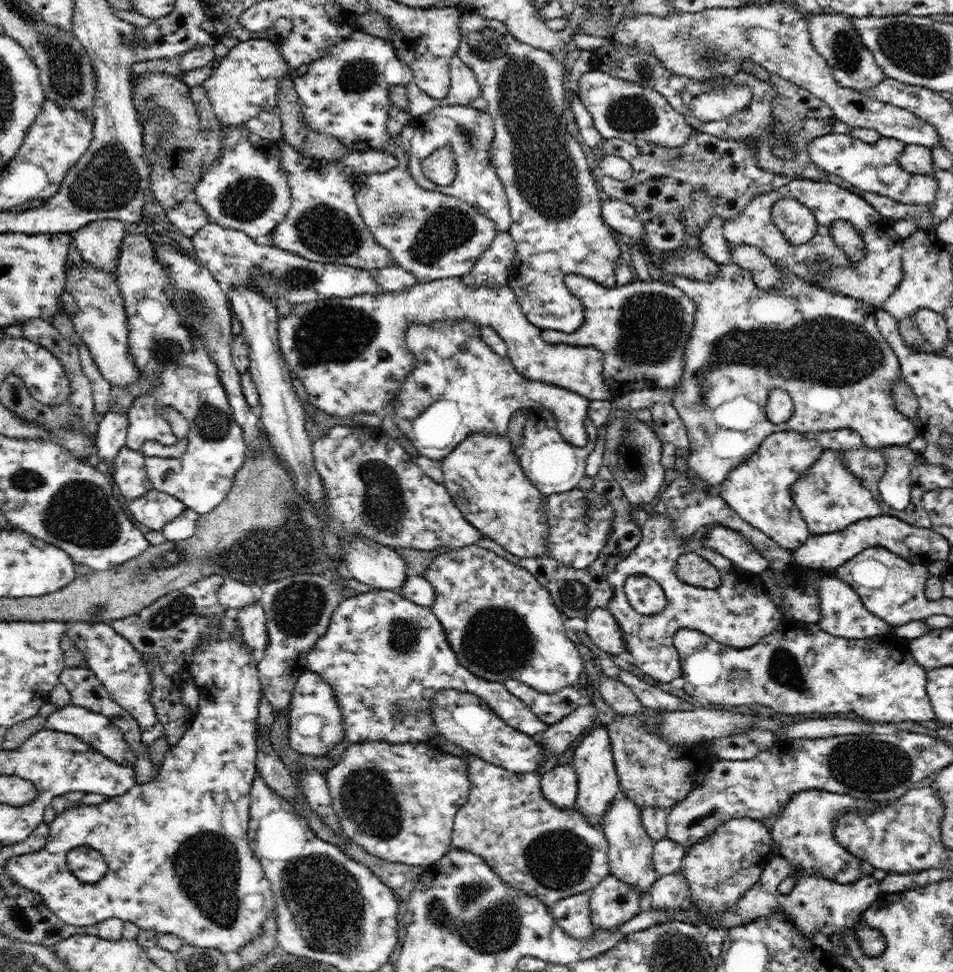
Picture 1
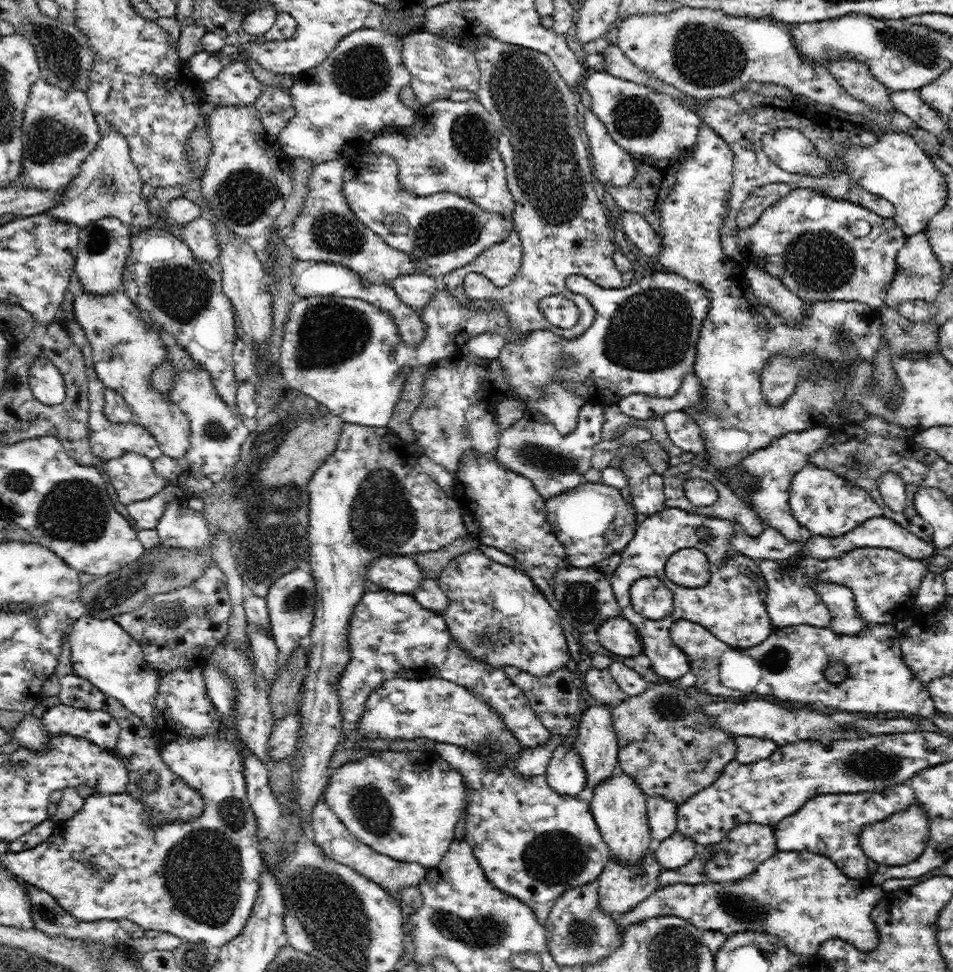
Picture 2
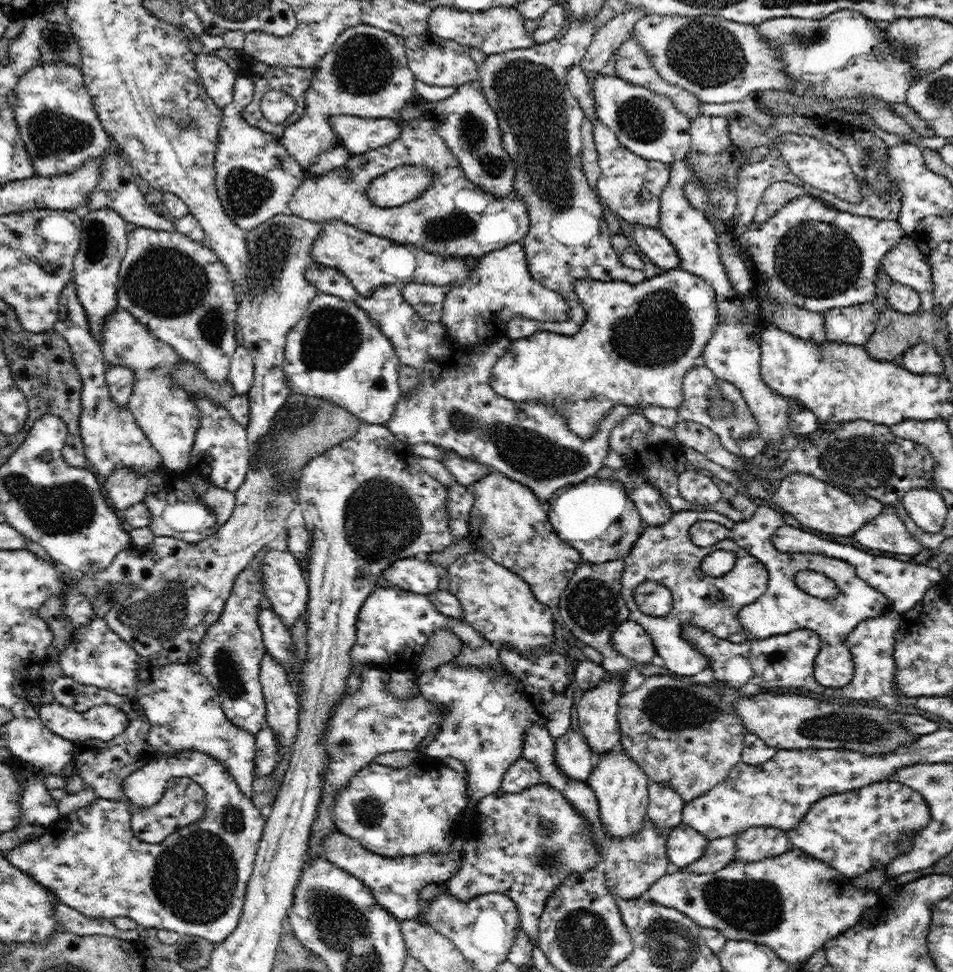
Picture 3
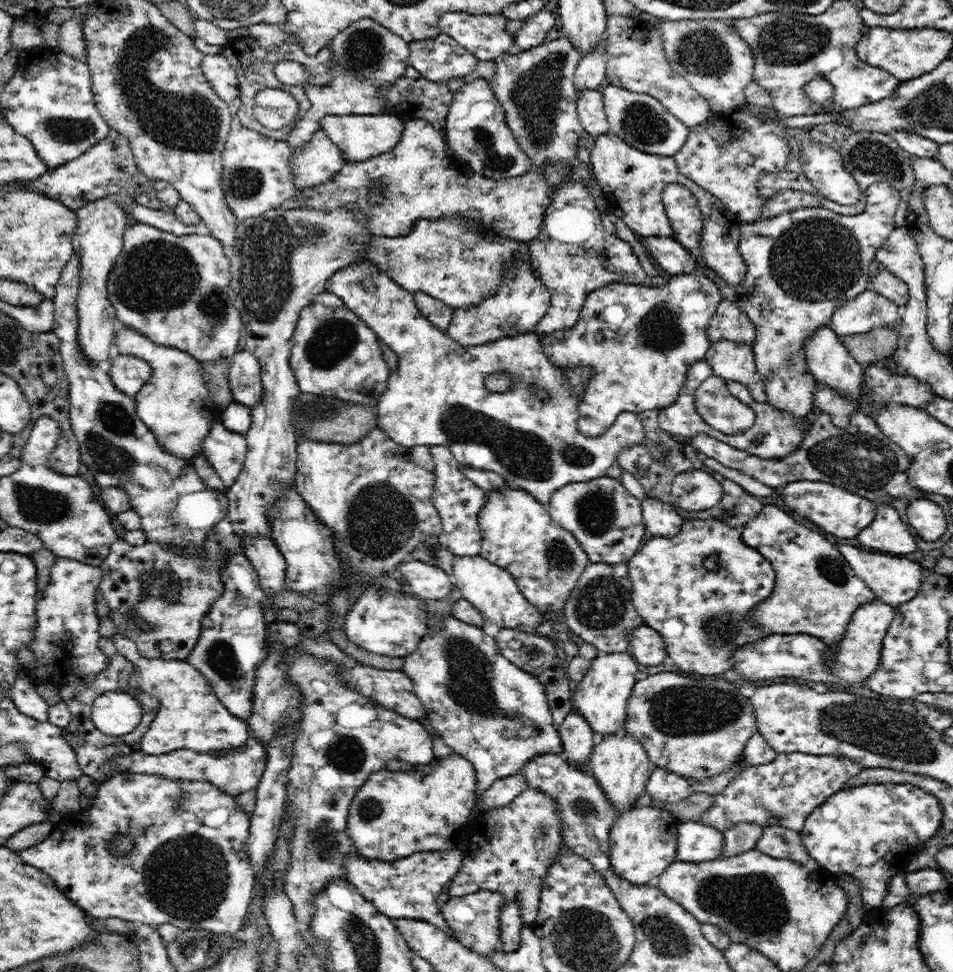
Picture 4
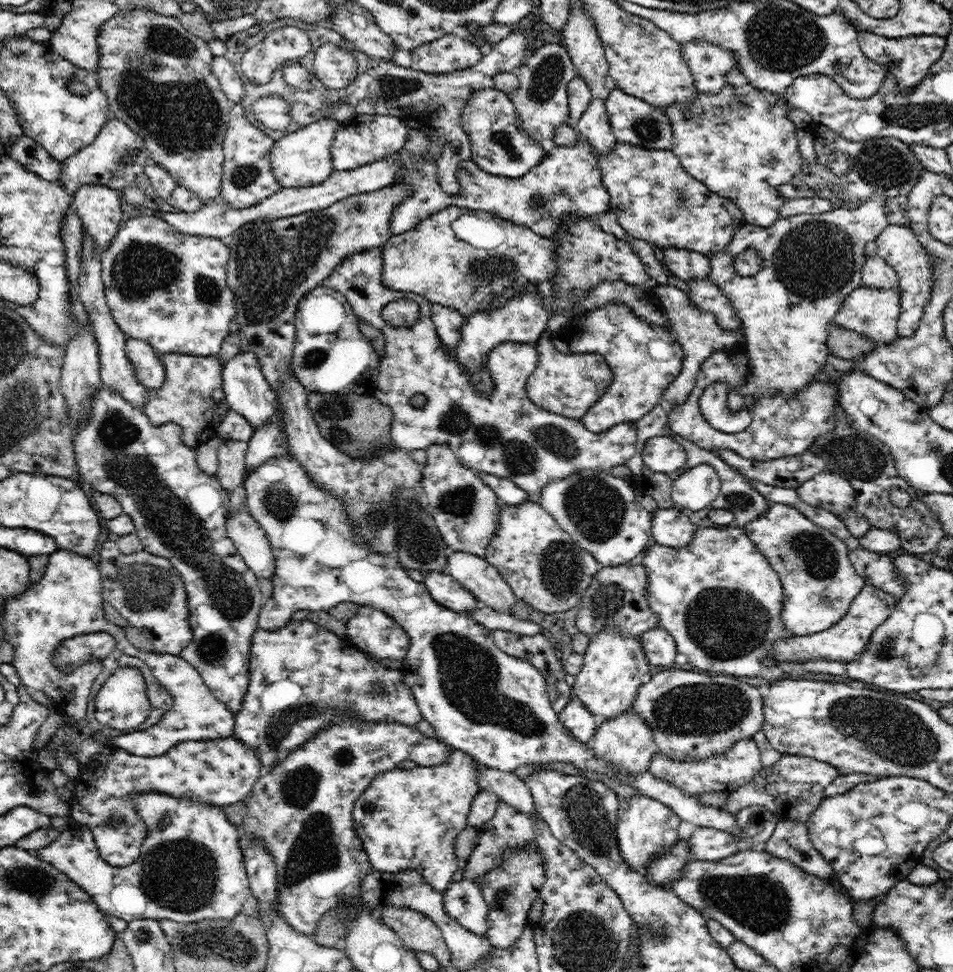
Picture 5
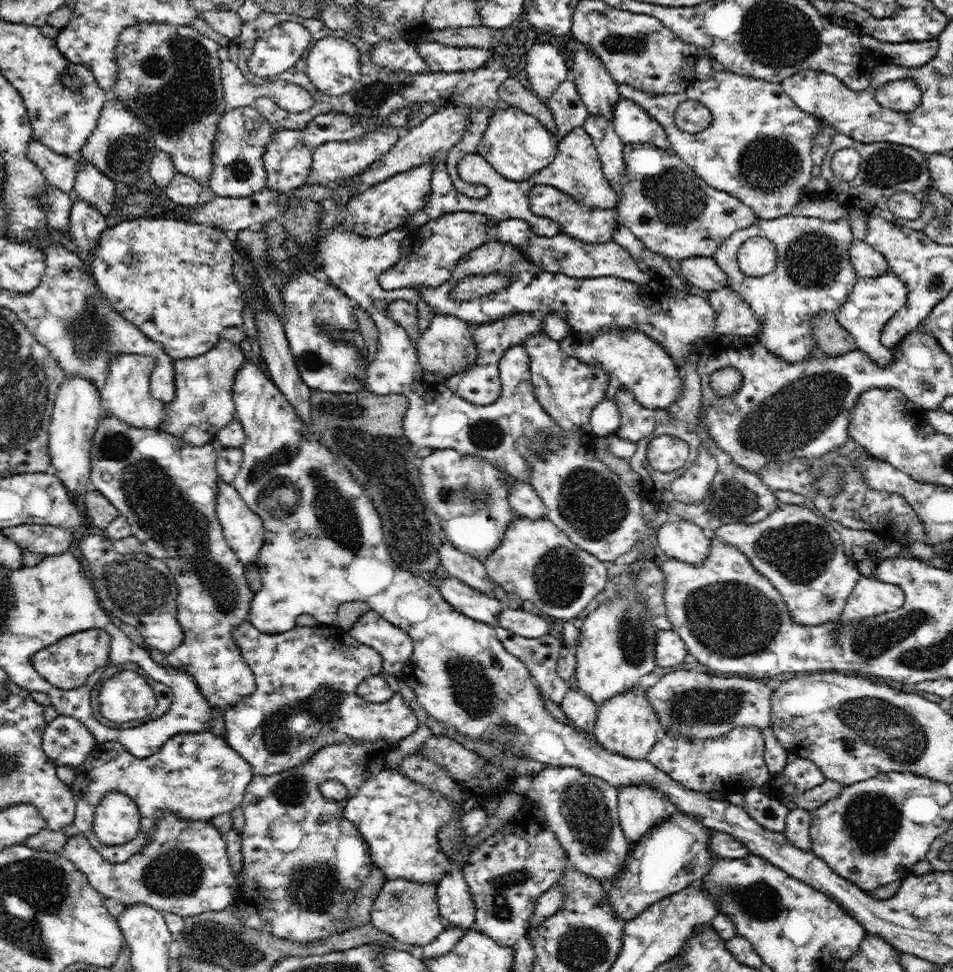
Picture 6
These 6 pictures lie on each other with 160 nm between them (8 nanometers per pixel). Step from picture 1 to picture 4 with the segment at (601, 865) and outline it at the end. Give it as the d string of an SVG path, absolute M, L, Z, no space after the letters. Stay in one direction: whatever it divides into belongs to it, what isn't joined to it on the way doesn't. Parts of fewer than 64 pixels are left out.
M529 786L510 804L480 812L467 828L469 843L458 874L448 883L449 896L462 897L480 890L499 891L507 902L515 902L521 908L522 922L524 926L530 927L539 911L542 878L546 876L550 862L557 857L559 851L569 850L562 841L560 826L562 819L556 801L550 799L546 793Z

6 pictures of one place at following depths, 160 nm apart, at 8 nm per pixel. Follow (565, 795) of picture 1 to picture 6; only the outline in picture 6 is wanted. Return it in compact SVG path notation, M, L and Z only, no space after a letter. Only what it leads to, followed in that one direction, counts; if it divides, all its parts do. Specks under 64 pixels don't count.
M579 687L568 688L560 704L568 721L582 733L593 735L597 722L597 704L584 694Z

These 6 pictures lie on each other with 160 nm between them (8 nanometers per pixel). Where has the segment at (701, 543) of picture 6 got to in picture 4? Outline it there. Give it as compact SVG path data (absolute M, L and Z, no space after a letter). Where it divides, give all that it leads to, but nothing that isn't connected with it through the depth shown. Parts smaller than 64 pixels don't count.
M647 497L641 505L648 536L673 537L681 530L685 518L677 514L673 501L662 502L656 497Z

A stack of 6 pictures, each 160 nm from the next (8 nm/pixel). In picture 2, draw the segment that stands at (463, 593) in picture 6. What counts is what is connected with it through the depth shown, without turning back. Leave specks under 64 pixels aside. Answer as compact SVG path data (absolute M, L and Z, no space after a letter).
M379 556L367 568L367 578L382 589L412 594L426 578L414 556Z

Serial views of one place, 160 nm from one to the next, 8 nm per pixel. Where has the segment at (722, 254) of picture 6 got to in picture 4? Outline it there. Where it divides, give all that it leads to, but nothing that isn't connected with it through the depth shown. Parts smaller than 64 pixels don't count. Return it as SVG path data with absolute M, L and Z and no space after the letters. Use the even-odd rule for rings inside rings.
M880 181L868 186L860 214L844 216L816 206L760 221L741 221L739 252L747 265L744 281L730 286L705 267L702 275L714 281L723 299L736 304L754 323L754 363L764 381L766 400L774 408L795 418L811 415L816 380L806 362L805 340L829 323L838 308L870 287L870 263L894 232L900 198L890 182ZM718 376L704 380L694 398L700 419L724 434L740 434L754 424L755 410L736 399Z

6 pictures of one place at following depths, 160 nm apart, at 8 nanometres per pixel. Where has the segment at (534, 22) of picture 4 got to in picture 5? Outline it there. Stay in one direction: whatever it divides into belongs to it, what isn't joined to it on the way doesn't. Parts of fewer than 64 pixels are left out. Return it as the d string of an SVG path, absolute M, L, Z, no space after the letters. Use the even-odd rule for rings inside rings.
M278 18L272 20L270 24L266 24L266 27L258 27L254 24L248 30L244 30L239 34L234 34L225 40L227 51L225 57L232 61L238 76L241 76L244 85L244 94L241 98L241 105L244 107L245 115L248 120L257 126L260 130L263 130L270 138L275 141L280 140L282 136L292 134L298 129L308 126L311 122L325 117L325 112L328 107L331 107L332 103L346 103L354 105L354 112L360 114L381 114L381 115L394 115L405 121L410 118L417 118L421 124L427 124L435 130L438 134L441 144L441 153L435 160L437 162L437 179L444 192L455 194L461 191L460 183L457 179L457 168L460 161L464 158L468 159L471 156L471 142L469 141L467 133L463 130L460 122L460 114L464 110L464 107L468 104L470 97L483 88L494 87L494 76L501 72L515 72L524 58L524 52L526 52L526 39L527 34L523 30L515 30L496 44L492 44L487 51L485 51L483 57L478 64L471 66L467 69L456 70L454 72L446 72L446 74L430 74L422 72L419 69L411 66L409 68L397 66L391 60L374 60L369 56L366 56L363 52L355 53L354 60L357 64L356 76L352 82L348 83L348 86L344 88L334 90L328 89L320 79L316 77L316 71L314 71L314 56L316 50L320 45L326 42L332 42L340 48L347 48L348 42L339 33L321 24L306 24L302 20L295 18ZM286 26L296 26L303 30L310 39L310 52L306 56L302 56L301 59L295 61L280 62L274 70L272 78L268 81L268 84L254 84L250 82L241 69L241 58L243 54L254 44L262 40L266 35L278 28L284 28ZM294 63L300 63L300 65L306 67L308 73L310 73L310 83L312 88L310 90L300 90L290 86L284 80L283 70L288 65ZM262 95L278 95L288 103L291 108L291 122L284 128L284 130L272 130L267 126L264 126L260 121L256 120L251 111L253 102L260 98Z

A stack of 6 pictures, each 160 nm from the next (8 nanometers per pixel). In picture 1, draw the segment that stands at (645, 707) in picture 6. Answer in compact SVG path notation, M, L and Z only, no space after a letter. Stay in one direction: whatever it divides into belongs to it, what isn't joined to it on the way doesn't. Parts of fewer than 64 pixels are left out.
M622 790L612 800L610 808L602 816L601 829L608 841L610 873L618 880L629 884L641 894L641 910L651 908L651 888L658 877L653 863L655 840L647 834L642 822L641 810L627 797Z

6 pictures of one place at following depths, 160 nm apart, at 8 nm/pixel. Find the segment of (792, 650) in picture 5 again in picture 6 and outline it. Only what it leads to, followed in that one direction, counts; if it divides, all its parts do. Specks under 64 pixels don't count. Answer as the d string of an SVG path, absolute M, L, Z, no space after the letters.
M861 575L839 616L839 626L892 612L900 608L904 601L904 591L897 584L882 582L874 576Z

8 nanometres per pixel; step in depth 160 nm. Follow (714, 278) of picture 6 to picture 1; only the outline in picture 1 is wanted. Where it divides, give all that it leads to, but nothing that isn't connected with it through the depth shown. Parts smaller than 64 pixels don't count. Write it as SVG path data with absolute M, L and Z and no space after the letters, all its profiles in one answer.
M606 199L601 203L602 218L620 237L631 244L641 245L644 240L644 227L636 209L626 202Z

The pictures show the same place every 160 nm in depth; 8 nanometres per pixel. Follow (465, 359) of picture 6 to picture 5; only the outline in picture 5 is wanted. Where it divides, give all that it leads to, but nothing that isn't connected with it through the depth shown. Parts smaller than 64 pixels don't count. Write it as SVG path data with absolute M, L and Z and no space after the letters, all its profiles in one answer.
M432 303L431 317L444 351L452 351L452 354L456 354L455 350L461 339L461 328L466 317L454 308L444 307L437 303Z

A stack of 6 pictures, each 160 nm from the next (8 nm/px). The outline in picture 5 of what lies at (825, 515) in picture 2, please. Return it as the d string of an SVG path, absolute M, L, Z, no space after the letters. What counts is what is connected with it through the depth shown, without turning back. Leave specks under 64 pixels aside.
M818 472L795 491L802 502L840 517L854 536L861 539L870 530L870 521L856 511L855 490L842 474Z

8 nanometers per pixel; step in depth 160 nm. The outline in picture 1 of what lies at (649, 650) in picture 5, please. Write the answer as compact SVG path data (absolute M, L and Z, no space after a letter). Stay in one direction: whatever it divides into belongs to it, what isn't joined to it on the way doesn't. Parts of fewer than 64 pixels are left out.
M595 608L586 618L585 632L604 652L617 656L627 651L622 629L614 615L606 608Z

